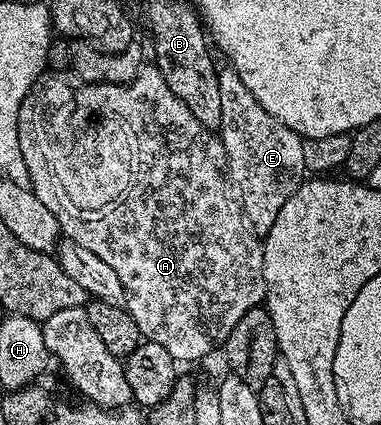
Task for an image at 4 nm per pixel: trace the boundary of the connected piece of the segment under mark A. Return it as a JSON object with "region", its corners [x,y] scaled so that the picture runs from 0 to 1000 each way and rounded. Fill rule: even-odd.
{"region":[[[381,151],[367,172],[352,184],[352,214],[333,214],[325,200],[302,195],[252,195],[252,209],[231,209],[236,228],[231,242],[199,252],[199,242],[131,242],[126,247],[79,247],[58,242],[52,264],[52,296],[47,329],[58,362],[55,391],[68,393],[79,409],[76,438],[115,473],[126,501],[147,511],[155,536],[168,546],[171,560],[186,562],[202,576],[220,579],[234,593],[262,605],[276,621],[294,626],[315,652],[331,692],[328,725],[357,755],[375,800],[430,812],[441,831],[470,856],[486,859],[507,845],[525,845],[546,833],[562,814],[591,809],[593,795],[619,774],[619,755],[651,736],[651,727],[680,720],[698,701],[698,664],[693,661],[693,595],[688,593],[690,565],[651,532],[646,508],[635,501],[635,480],[619,456],[619,442],[604,426],[593,400],[593,353],[580,325],[556,313],[554,301],[538,299],[514,275],[504,275],[499,254],[488,254],[462,221],[451,219],[425,172],[407,151]],[[189,261],[215,261],[220,271],[189,271]],[[262,261],[262,275],[236,275],[226,266]]]}

